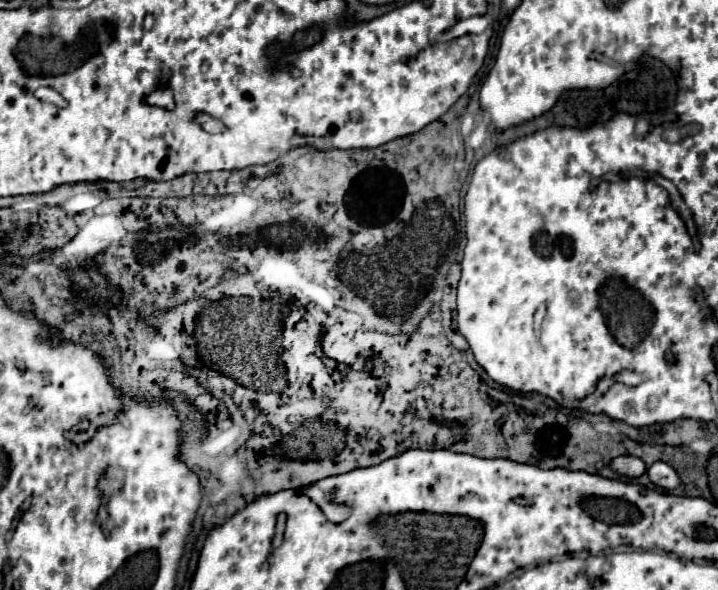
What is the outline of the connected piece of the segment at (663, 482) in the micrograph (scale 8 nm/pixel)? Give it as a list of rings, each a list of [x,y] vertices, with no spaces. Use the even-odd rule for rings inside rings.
[[[655,462],[647,470],[647,474],[649,474],[649,478],[651,478],[653,484],[657,484],[657,486],[661,486],[665,490],[673,490],[673,488],[677,488],[681,484],[679,474],[669,464],[665,464],[665,462]]]

